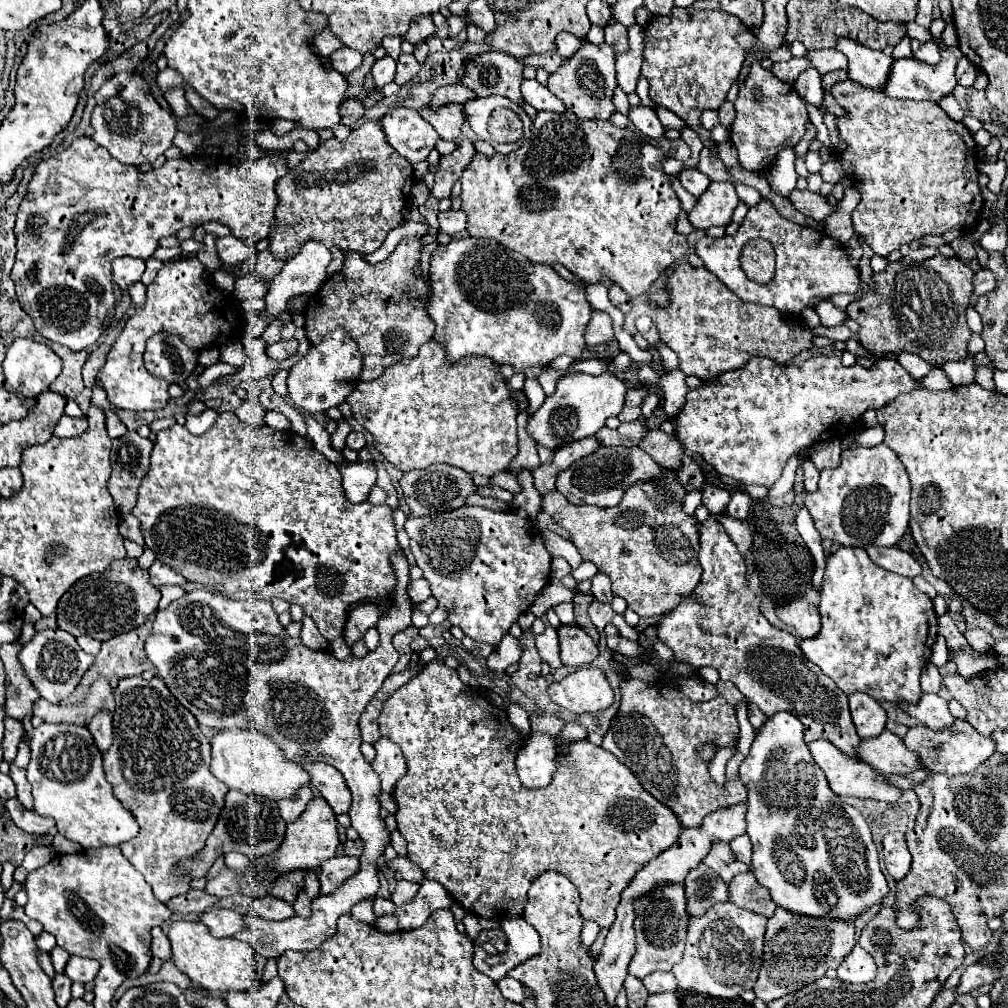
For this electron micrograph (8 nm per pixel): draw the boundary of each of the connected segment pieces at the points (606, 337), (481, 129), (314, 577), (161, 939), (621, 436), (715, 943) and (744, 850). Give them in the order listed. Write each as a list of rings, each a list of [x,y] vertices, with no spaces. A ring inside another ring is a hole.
[[[594,310],[585,328],[585,342],[589,346],[597,346],[597,344],[607,344],[613,339],[614,331],[610,316],[605,312]]]
[[[501,96],[473,98],[473,100],[469,100],[465,106],[461,106],[463,112],[465,112],[465,120],[471,124],[473,132],[477,134],[479,140],[491,142],[491,136],[489,136],[489,132],[487,132],[487,120],[489,120],[489,116],[491,116],[491,110],[501,108],[501,106],[507,106],[507,108],[511,108],[511,110],[517,112],[517,114],[519,114],[519,110],[521,110],[519,104],[511,102],[509,98],[501,98]]]
[[[221,412],[215,426],[209,432],[205,432],[203,436],[193,436],[185,426],[179,426],[179,424],[173,424],[171,428],[157,432],[155,448],[151,452],[151,468],[139,486],[137,504],[131,514],[141,522],[141,534],[145,540],[145,548],[153,550],[157,560],[161,560],[163,564],[167,564],[169,568],[179,572],[185,580],[203,584],[211,590],[219,590],[221,594],[235,598],[235,600],[257,600],[257,598],[269,600],[269,598],[277,596],[291,604],[299,604],[303,608],[303,612],[313,618],[313,622],[317,624],[317,628],[325,640],[333,642],[342,635],[349,608],[353,604],[359,604],[365,600],[381,602],[383,598],[387,598],[391,594],[391,590],[395,586],[395,574],[389,564],[389,554],[399,550],[397,530],[393,528],[391,508],[387,504],[371,506],[367,502],[351,504],[345,498],[341,480],[343,478],[341,478],[339,468],[333,462],[329,462],[319,450],[315,450],[313,442],[307,436],[301,436],[293,430],[283,430],[283,432],[273,430],[269,426],[251,428],[235,412]]]
[[[153,928],[151,930],[151,936],[153,936],[153,942],[151,942],[153,960],[151,960],[149,972],[151,974],[157,974],[161,970],[161,966],[171,958],[171,946],[169,946],[167,936],[161,932],[161,928]]]
[[[633,420],[633,422],[625,422],[621,424],[617,430],[609,430],[609,428],[601,428],[597,432],[597,438],[605,444],[605,446],[629,446],[635,448],[641,444],[641,436],[645,436],[645,432],[649,432],[649,426],[645,424],[645,420]]]
[[[733,902],[713,904],[713,908],[709,908],[703,916],[691,918],[683,960],[673,966],[673,974],[679,980],[679,988],[699,992],[699,994],[709,994],[709,996],[719,996],[719,998],[737,998],[745,990],[751,990],[753,984],[757,982],[759,968],[761,968],[765,924],[767,924],[765,916],[737,908]]]
[[[747,834],[737,836],[737,840],[731,840],[731,850],[737,856],[737,860],[751,864],[751,840]]]

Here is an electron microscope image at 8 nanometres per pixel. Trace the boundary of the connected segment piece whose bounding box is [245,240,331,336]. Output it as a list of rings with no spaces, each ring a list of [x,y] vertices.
[[[309,240],[295,258],[291,258],[285,268],[273,278],[273,282],[269,284],[269,292],[265,296],[265,302],[267,302],[267,310],[263,314],[251,314],[247,316],[249,320],[249,328],[247,328],[247,334],[245,336],[261,336],[267,328],[267,318],[271,316],[277,316],[281,312],[285,312],[285,306],[287,306],[287,300],[293,298],[293,296],[301,296],[301,294],[313,294],[319,290],[319,284],[325,282],[327,274],[325,274],[325,268],[327,264],[331,262],[331,252],[327,246],[323,246],[321,242],[315,242],[315,240]]]

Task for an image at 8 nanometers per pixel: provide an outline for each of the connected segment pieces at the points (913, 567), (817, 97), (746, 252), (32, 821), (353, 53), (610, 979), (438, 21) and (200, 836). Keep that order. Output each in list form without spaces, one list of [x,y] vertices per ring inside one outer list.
[[[873,546],[873,548],[867,548],[867,554],[877,566],[893,574],[899,574],[905,578],[915,578],[921,574],[921,564],[911,554],[903,552],[897,546],[891,546],[891,548]]]
[[[811,68],[799,74],[799,78],[795,80],[793,88],[797,88],[797,94],[807,100],[813,106],[821,106],[823,102],[823,88],[821,88],[821,74]]]
[[[751,240],[743,248],[741,268],[747,278],[760,283],[769,283],[775,274],[775,252],[767,240]]]
[[[17,798],[5,800],[5,810],[11,816],[11,820],[25,832],[29,834],[47,834],[55,828],[55,820],[53,818],[45,818],[39,816],[33,810],[27,810]]]
[[[343,46],[343,48],[335,50],[329,60],[331,60],[331,64],[333,64],[333,68],[335,68],[337,72],[341,72],[341,74],[351,74],[355,68],[361,66],[363,54],[359,54],[357,50],[351,50],[351,48],[347,48],[347,46]]]
[[[619,914],[609,928],[605,938],[605,946],[595,962],[597,980],[607,996],[607,1002],[613,1006],[617,992],[623,986],[627,976],[629,960],[635,952],[635,932],[633,932],[633,918]]]
[[[437,12],[437,14],[433,14],[433,22],[435,22],[435,26],[437,26],[435,36],[447,38],[447,36],[449,36],[449,22],[447,22],[447,18],[445,18],[441,12]]]
[[[139,676],[121,680],[115,690],[115,702],[117,706],[113,710],[113,744],[107,752],[103,752],[103,770],[107,774],[107,782],[113,786],[113,794],[117,796],[117,800],[135,816],[141,826],[139,834],[133,840],[121,844],[121,852],[145,876],[155,896],[161,902],[167,902],[169,898],[184,895],[190,890],[191,879],[188,876],[185,879],[173,878],[171,868],[181,858],[201,852],[207,836],[213,832],[219,820],[229,788],[209,772],[211,746],[197,720],[171,696],[171,692],[157,676],[149,682]]]

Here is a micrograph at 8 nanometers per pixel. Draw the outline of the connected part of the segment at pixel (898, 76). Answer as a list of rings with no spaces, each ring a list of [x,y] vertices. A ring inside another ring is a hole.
[[[957,46],[941,48],[941,62],[939,64],[921,64],[913,58],[901,58],[893,62],[893,68],[889,72],[889,82],[885,82],[885,88],[881,90],[885,96],[891,98],[909,98],[909,100],[933,100],[939,102],[943,96],[951,94],[957,86],[955,80],[955,66],[963,58],[961,50]]]

